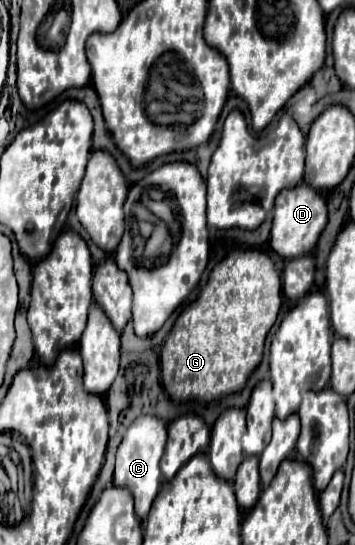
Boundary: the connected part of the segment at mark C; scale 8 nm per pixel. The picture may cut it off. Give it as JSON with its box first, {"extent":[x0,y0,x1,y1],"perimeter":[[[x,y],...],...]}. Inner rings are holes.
{"extent":[114,416,166,520],"perimeter":[[[142,416],[136,418],[126,430],[118,454],[116,454],[116,472],[114,472],[114,484],[126,486],[134,496],[134,512],[140,520],[146,518],[150,512],[150,506],[162,486],[162,472],[160,472],[160,458],[164,454],[166,446],[166,422],[162,422],[156,416]]]}

